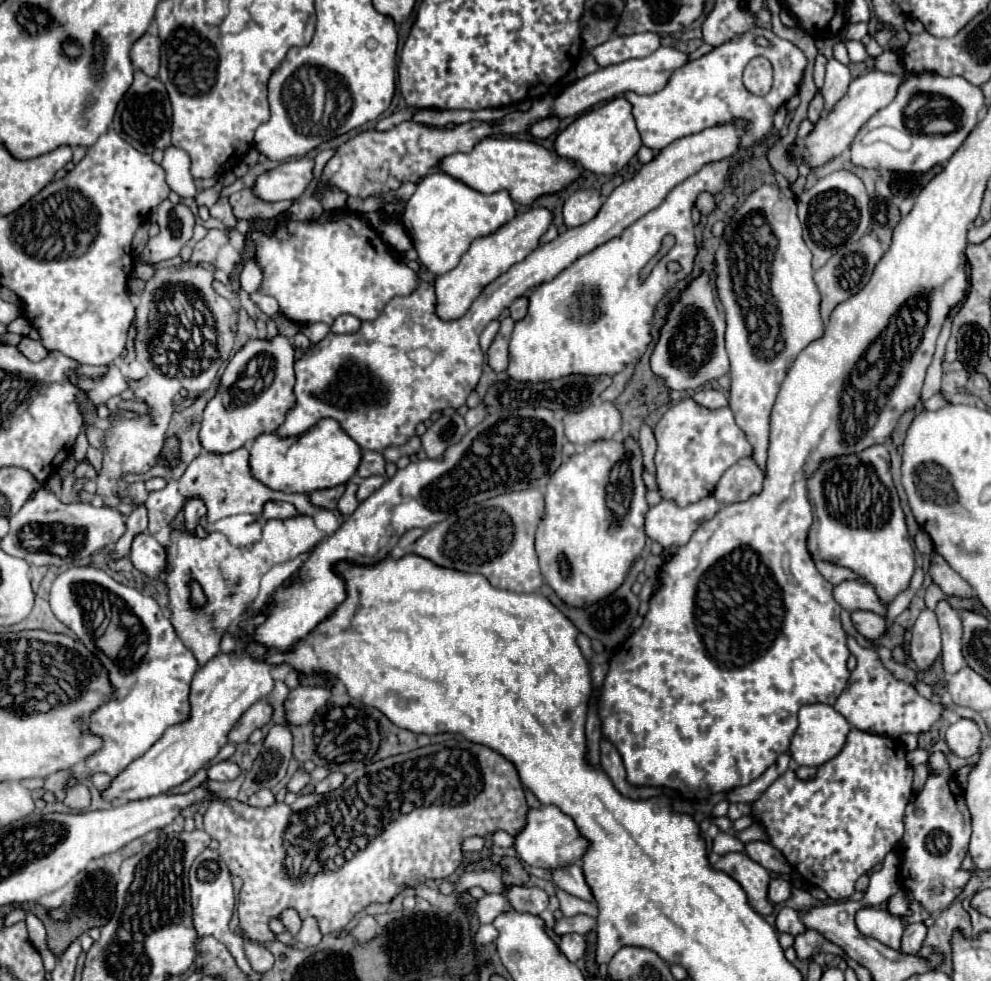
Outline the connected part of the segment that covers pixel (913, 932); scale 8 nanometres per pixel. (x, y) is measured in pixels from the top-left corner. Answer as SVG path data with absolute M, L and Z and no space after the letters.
M925 922L909 924L909 926L905 928L905 934L903 934L901 952L905 952L905 954L917 954L919 948L923 946L925 936L927 936L927 926L925 926Z

